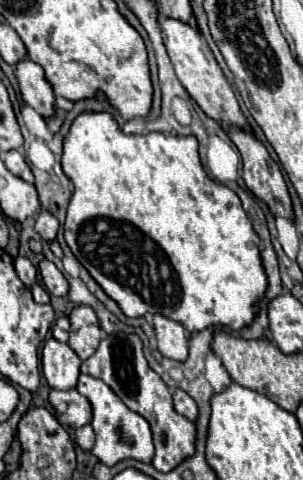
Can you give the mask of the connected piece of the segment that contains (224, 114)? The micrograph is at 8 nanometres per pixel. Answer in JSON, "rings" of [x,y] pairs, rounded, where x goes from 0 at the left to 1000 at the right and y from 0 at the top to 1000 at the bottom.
{"rings":[[[525,38],[525,54],[538,67],[538,83],[558,108],[558,121],[578,138],[578,154],[591,163],[591,171],[611,179],[611,188],[630,196],[630,204],[650,213],[650,221],[710,254],[723,254],[736,267],[795,267],[815,271],[815,246],[802,242],[789,213],[749,171],[749,163],[736,158],[703,108],[690,104],[677,79],[637,63],[630,54],[611,54],[591,42],[551,42],[551,38]]]}

